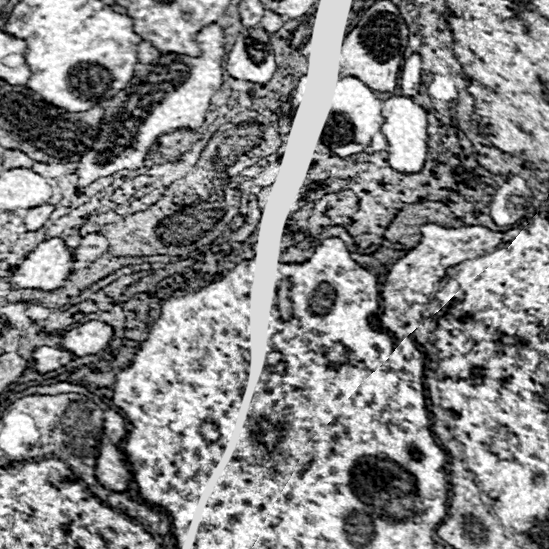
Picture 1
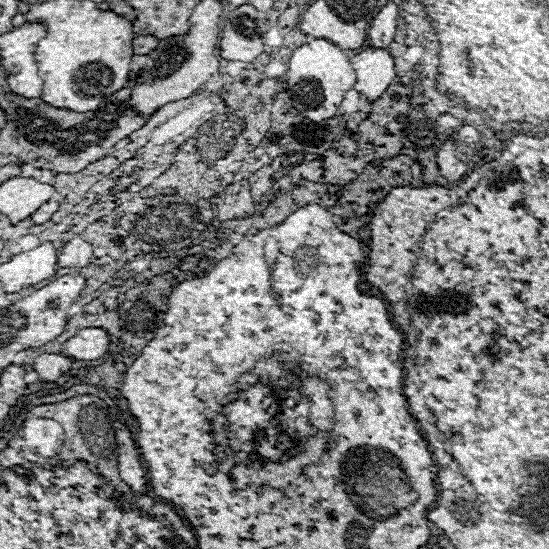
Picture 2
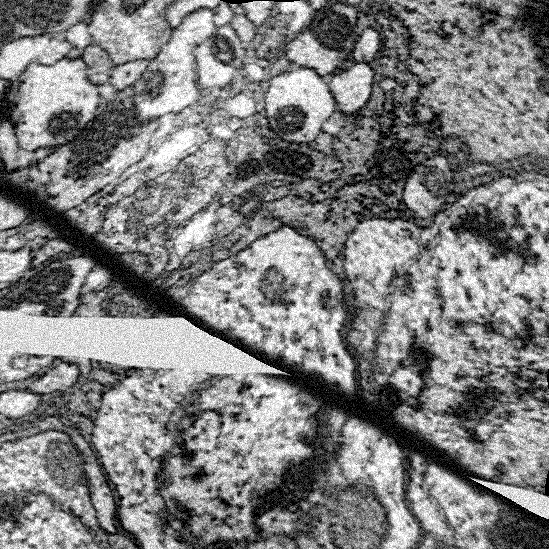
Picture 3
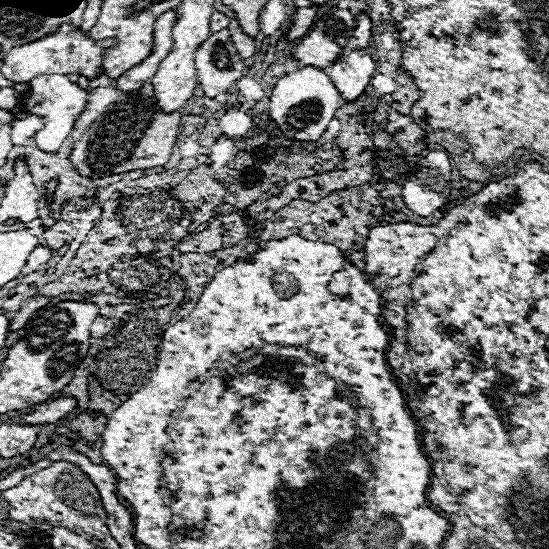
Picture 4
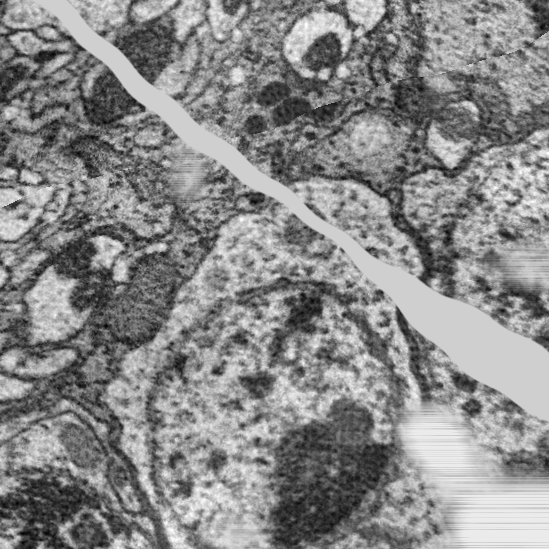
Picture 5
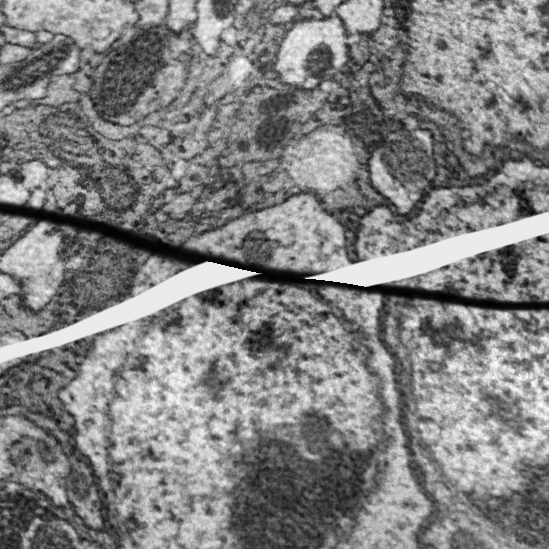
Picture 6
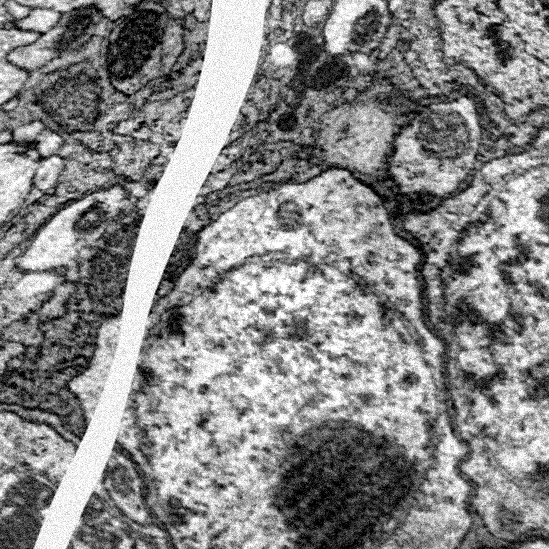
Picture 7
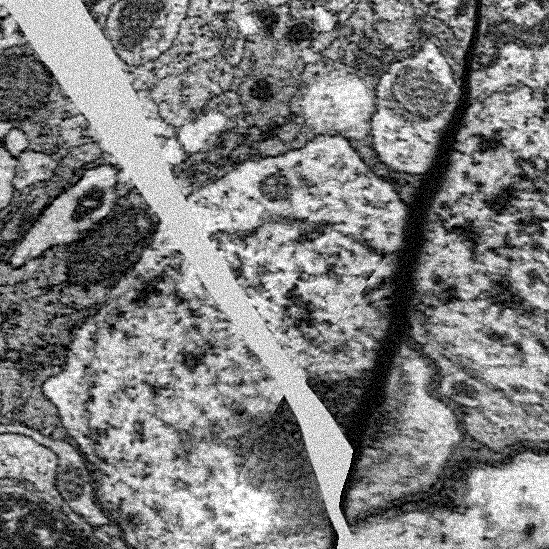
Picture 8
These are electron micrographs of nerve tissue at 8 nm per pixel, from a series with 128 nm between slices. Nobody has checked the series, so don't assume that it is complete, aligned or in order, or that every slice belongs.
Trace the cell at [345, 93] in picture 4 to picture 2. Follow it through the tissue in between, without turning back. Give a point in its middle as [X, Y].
[375, 69]

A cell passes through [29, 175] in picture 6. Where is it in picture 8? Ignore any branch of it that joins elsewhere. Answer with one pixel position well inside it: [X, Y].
[16, 142]

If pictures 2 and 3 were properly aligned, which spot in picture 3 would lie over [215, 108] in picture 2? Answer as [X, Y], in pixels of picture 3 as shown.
[190, 147]

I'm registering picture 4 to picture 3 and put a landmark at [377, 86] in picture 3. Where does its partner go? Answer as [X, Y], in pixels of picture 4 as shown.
[378, 91]

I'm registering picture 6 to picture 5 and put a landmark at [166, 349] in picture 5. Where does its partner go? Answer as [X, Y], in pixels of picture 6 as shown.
[138, 350]

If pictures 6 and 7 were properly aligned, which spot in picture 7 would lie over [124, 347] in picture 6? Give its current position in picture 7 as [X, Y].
[157, 344]

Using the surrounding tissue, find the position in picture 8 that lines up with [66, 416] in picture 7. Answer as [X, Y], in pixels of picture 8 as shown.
[50, 420]

